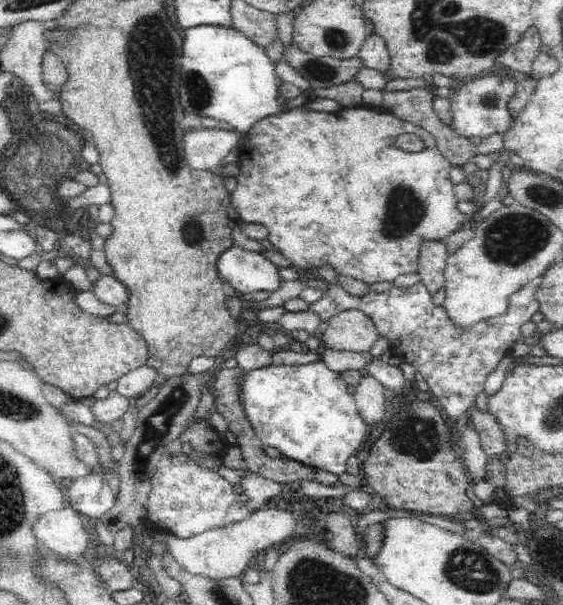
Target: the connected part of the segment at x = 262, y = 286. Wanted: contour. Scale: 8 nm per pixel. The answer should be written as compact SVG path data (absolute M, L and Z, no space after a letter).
M238 245L226 249L218 257L217 266L223 282L228 282L237 295L274 292L286 283L281 276L281 269L272 261Z

